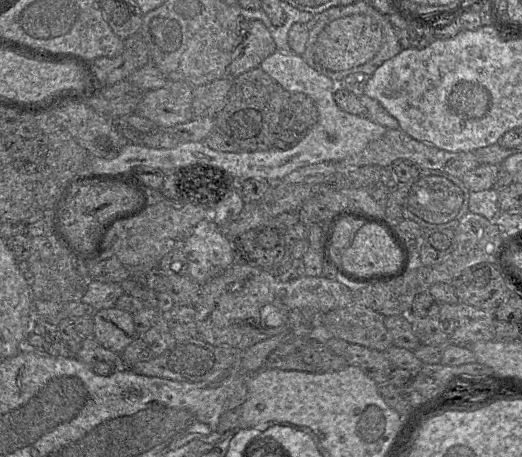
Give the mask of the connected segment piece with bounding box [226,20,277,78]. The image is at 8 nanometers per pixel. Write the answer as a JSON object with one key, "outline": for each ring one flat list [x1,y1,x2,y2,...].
{"outline":[[258,20,249,22,244,40,233,52,226,77,236,78,259,67,276,50,276,44,267,27]]}

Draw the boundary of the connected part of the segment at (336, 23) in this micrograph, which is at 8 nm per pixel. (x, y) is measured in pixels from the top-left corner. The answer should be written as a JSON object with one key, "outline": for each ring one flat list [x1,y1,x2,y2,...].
{"outline":[[363,14,350,15,332,21,321,31,314,45,315,60,330,71,349,70,372,60,381,45,381,27,374,18]]}

